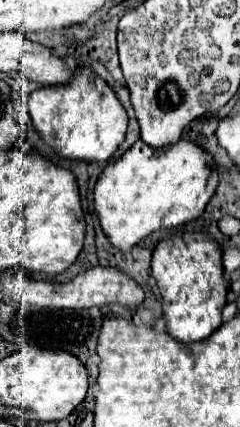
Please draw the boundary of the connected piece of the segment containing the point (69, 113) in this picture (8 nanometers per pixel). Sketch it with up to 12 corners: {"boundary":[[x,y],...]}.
{"boundary":[[92,69],[28,95],[60,157],[108,161],[128,115]]}

